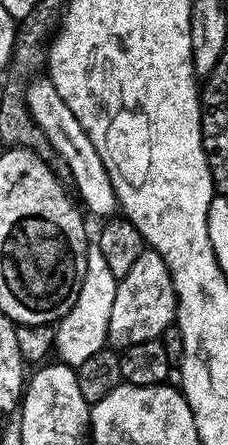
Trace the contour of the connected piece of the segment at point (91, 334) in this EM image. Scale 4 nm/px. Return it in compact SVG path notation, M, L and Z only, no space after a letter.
M97 245L88 246L85 257L85 277L81 281L81 293L77 293L77 301L73 301L73 309L58 320L55 327L54 354L58 362L68 367L77 368L93 353L104 350L108 346L107 330L109 329L109 313L113 306L119 280L113 277L101 249Z

